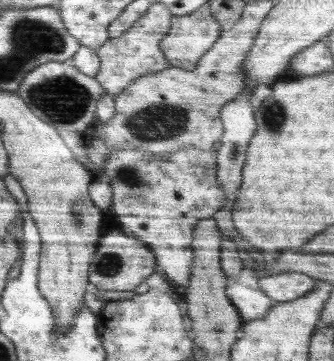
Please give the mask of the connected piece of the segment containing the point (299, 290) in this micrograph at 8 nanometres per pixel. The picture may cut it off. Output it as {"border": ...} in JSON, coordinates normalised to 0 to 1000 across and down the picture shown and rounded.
{"border":[[[850,753],[778,770],[772,798],[829,837],[862,837],[904,825],[946,798],[949,773],[898,753]]]}

